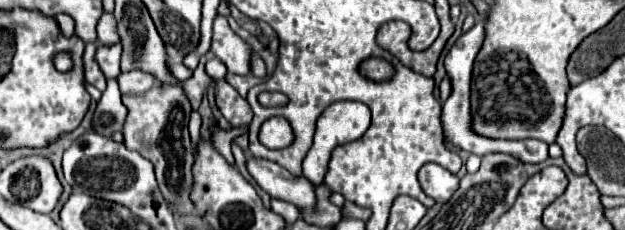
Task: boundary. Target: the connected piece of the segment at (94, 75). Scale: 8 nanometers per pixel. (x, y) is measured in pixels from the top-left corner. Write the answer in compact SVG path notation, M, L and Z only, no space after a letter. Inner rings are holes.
M86 44L84 48L84 77L89 84L103 92L107 81L94 60L94 50L96 50L96 44Z

